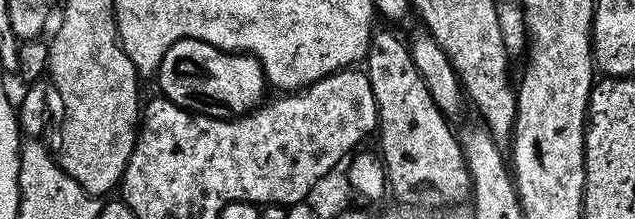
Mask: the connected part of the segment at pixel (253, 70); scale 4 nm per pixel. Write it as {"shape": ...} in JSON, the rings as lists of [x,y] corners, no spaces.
{"shape":[[[184,40],[167,50],[167,58],[163,58],[159,73],[160,80],[165,91],[162,92],[164,99],[203,116],[229,118],[234,114],[245,114],[266,99],[267,75],[256,56],[224,52],[198,40]]]}

